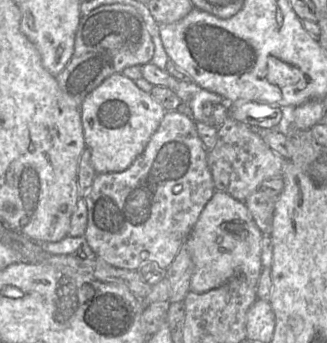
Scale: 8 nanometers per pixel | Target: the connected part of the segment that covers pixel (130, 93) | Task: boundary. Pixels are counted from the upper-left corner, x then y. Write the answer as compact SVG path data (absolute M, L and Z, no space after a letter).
M121 73L107 77L85 97L79 110L86 148L97 174L126 170L143 152L168 112L150 93L142 91L133 80Z

